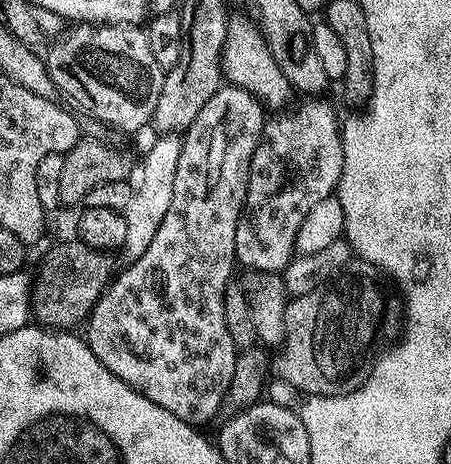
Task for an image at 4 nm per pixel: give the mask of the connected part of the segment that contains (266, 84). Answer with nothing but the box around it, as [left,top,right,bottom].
[221,17,295,109]

